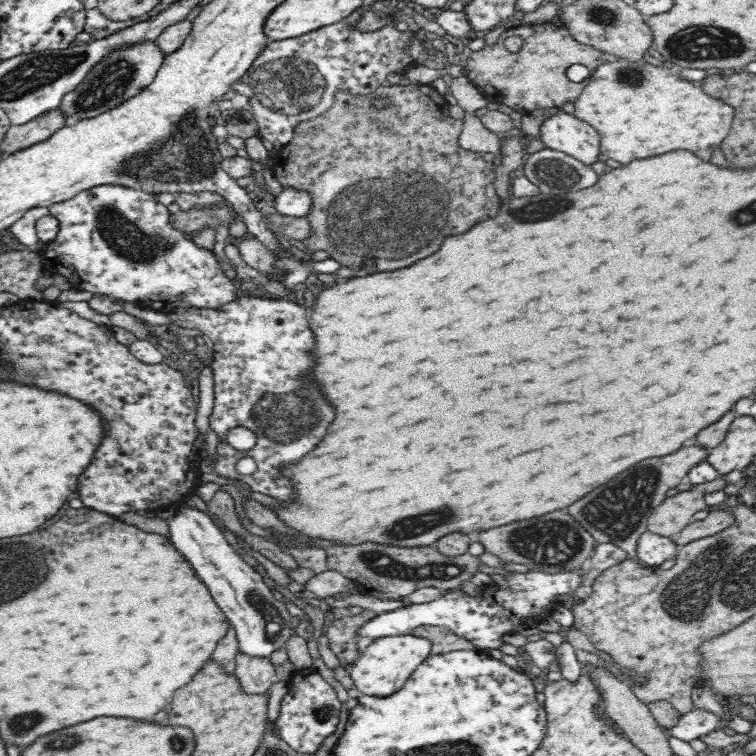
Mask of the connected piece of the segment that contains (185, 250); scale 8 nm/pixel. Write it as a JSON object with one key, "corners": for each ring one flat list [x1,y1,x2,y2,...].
{"corners":[[100,185,47,207,49,214,59,220,59,229,46,250,40,253,44,268,62,274,79,291,105,294,163,313,174,312,180,307,219,309,238,296,232,280,218,265,217,251,198,247,185,237,186,233,171,226,171,214,167,206,156,199,156,194,122,185]]}

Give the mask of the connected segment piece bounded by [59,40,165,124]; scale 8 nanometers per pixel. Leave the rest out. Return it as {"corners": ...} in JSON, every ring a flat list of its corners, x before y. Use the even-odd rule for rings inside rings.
{"corners":[[142,42,136,46,126,46,126,48,116,48,110,52,104,60,92,66,92,70,86,74,86,78,76,86,76,90,68,92,61,100,60,111,62,115,74,124,74,118,88,119,103,112,108,112,116,108,122,102,126,102,130,97,140,94,143,88,152,84,159,68,164,62,165,56,156,46,155,42]]}

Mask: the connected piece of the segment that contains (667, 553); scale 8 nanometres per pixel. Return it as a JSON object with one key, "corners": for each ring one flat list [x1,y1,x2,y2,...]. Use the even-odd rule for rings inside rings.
{"corners":[[646,531,640,535,636,545,636,557,650,567,658,567,665,560,676,558,679,546,671,537,660,536]]}

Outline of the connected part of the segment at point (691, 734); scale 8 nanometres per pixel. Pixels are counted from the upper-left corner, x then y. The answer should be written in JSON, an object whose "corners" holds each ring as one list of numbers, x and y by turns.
{"corners":[[693,708,692,711,683,714,674,727,668,729,661,727,661,731,668,737,673,736,690,742,694,738,718,730,721,723,720,718,714,713]]}

